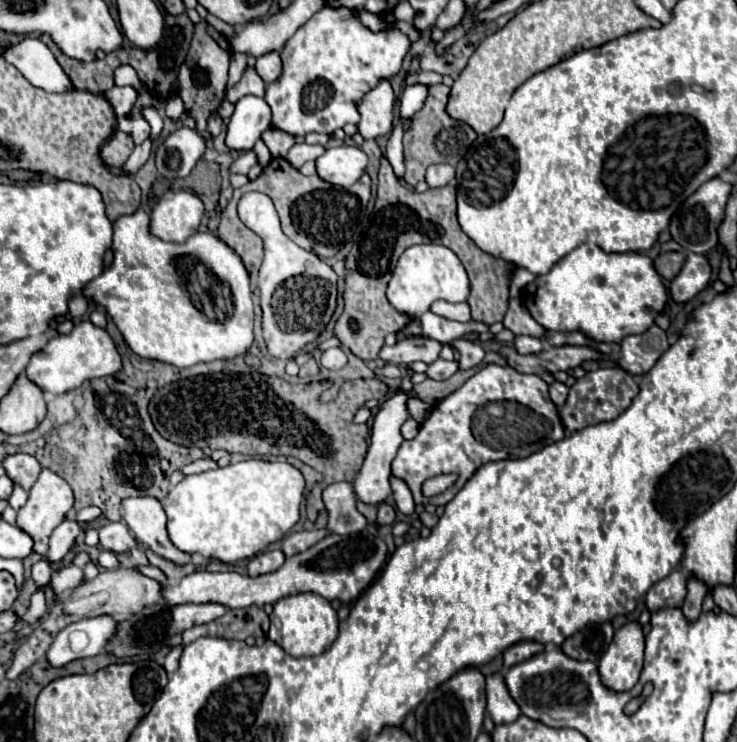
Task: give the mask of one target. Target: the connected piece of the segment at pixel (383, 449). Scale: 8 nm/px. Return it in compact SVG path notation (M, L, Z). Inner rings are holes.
M396 388L378 408L378 412L374 414L374 424L372 424L372 430L370 430L370 448L368 448L368 456L360 468L360 472L356 474L354 478L354 492L356 492L356 498L364 504L382 504L390 494L392 494L392 488L390 488L390 466L392 466L392 460L400 448L400 444L404 442L402 438L402 424L410 418L410 410L408 410L408 400L410 398L418 398L418 394L414 390L410 392L404 392L402 388Z

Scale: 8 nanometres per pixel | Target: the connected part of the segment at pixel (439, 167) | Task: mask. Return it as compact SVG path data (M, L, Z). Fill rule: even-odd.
M432 164L426 172L426 182L430 188L442 188L454 182L454 168L448 164Z

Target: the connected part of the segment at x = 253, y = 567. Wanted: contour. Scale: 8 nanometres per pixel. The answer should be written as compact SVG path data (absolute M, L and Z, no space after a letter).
M270 550L270 552L260 552L248 562L248 574L250 576L260 576L278 570L284 564L284 554L282 550Z

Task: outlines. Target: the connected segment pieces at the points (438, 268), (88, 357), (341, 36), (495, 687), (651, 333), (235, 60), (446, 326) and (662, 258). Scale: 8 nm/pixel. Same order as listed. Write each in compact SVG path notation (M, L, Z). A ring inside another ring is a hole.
M418 244L418 246L408 248L400 256L400 260L392 272L392 280L388 284L390 304L400 312L410 314L412 320L418 320L428 310L428 306L438 298L444 298L446 302L466 302L468 276L466 276L462 262L446 246Z
M82 320L74 326L70 334L52 338L46 344L46 348L36 352L30 358L30 364L26 366L26 376L32 382L36 382L44 392L64 394L68 390L80 388L88 380L102 378L102 376L114 376L120 370L122 370L122 358L110 334L104 328L92 324L90 320Z
M346 8L318 10L280 52L282 76L268 84L264 94L272 108L272 126L292 136L306 136L310 132L332 134L346 124L358 124L356 102L380 78L398 74L408 48L410 40L400 30L372 32Z
M502 674L486 676L486 696L488 696L488 702L490 702L488 714L492 716L494 724L514 722L520 716L520 708L512 700Z
M658 326L648 328L644 334L626 336L622 340L618 366L630 372L632 376L644 376L668 350L668 346L670 346L668 336Z
M240 52L232 54L232 60L230 60L230 80L228 80L230 86L236 84L242 78L242 72L246 68L246 60L248 60L246 54L240 54Z
M426 312L420 318L420 324L422 327L422 336L432 338L432 340L438 340L438 342L444 342L444 344L450 344L452 340L460 338L466 332L486 332L488 330L486 324L474 322L474 320L462 324L462 322L446 320L446 318L436 316L432 312Z
M664 252L654 260L654 268L664 280L670 282L670 280L674 280L674 276L678 276L684 260L686 260L686 256L682 252Z

